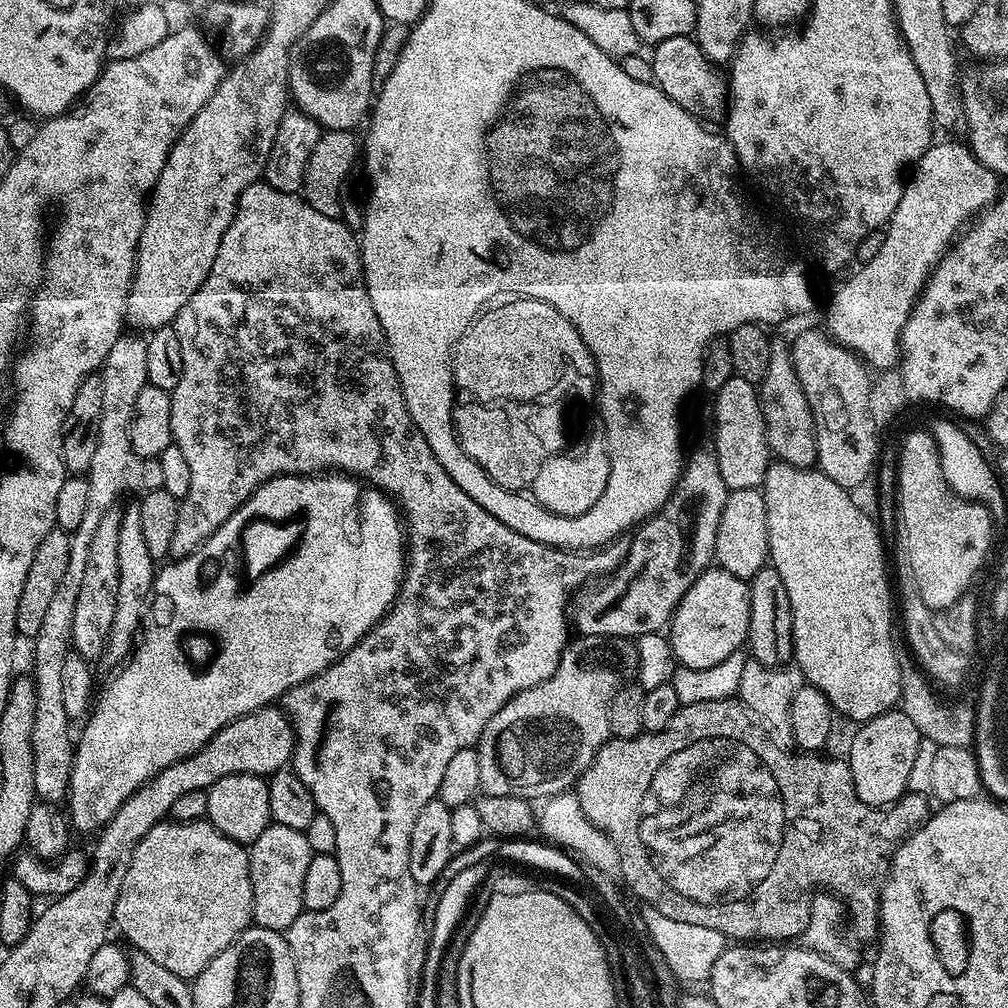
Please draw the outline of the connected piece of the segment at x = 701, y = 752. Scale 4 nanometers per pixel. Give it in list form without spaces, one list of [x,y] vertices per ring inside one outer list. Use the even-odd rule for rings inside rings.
[[[712,698],[696,699],[700,700],[694,701],[693,704],[685,703],[679,707],[674,716],[670,718],[669,724],[661,732],[645,731],[629,740],[609,739],[608,743],[603,744],[598,750],[592,765],[585,772],[580,773],[580,779],[574,785],[574,791],[580,797],[580,805],[586,818],[590,818],[590,822],[600,825],[608,833],[614,846],[618,846],[620,875],[623,883],[628,883],[629,890],[640,899],[640,902],[654,907],[655,910],[660,910],[668,918],[677,922],[688,922],[693,926],[706,926],[707,929],[718,930],[732,942],[792,942],[795,941],[792,940],[795,936],[796,939],[803,937],[804,931],[808,929],[810,901],[814,893],[823,889],[820,887],[824,883],[828,883],[833,888],[829,889],[846,905],[846,920],[849,925],[852,923],[853,933],[851,932],[851,935],[857,941],[875,941],[880,935],[878,888],[875,883],[873,885],[868,884],[865,888],[859,888],[859,876],[874,875],[876,867],[880,864],[880,856],[876,852],[870,853],[869,856],[859,856],[860,847],[864,844],[864,836],[868,836],[869,842],[874,847],[881,848],[885,854],[895,852],[896,845],[902,843],[905,836],[911,836],[917,828],[928,821],[930,815],[929,797],[927,795],[924,797],[924,794],[916,792],[905,793],[898,802],[899,807],[904,807],[904,812],[898,813],[897,816],[888,817],[889,813],[883,808],[865,807],[860,810],[864,812],[856,812],[856,808],[859,809],[861,803],[856,797],[847,759],[819,760],[818,757],[820,756],[816,754],[791,756],[793,754],[791,751],[776,748],[768,741],[767,736],[757,728],[753,717],[749,716],[739,703],[733,702],[731,704],[728,700],[708,700]],[[780,776],[800,776],[800,780],[796,780],[796,784],[800,784],[800,800],[784,800],[784,804],[788,804],[788,808],[784,808],[784,816],[800,816],[800,812],[812,812],[812,816],[816,816],[816,812],[820,812],[820,829],[824,831],[824,839],[820,840],[820,848],[780,848],[780,860],[776,860],[776,868],[772,868],[772,876],[760,877],[760,880],[764,880],[764,884],[760,884],[760,880],[756,880],[756,864],[760,864],[760,860],[756,860],[756,848],[760,848],[760,828],[756,828],[756,832],[752,832],[752,816],[764,816],[764,812],[768,812],[768,808],[780,808],[780,804],[776,804],[776,792],[772,792],[772,788],[784,788],[784,784],[780,784]],[[835,867],[844,867],[844,876],[848,880],[840,880]]]

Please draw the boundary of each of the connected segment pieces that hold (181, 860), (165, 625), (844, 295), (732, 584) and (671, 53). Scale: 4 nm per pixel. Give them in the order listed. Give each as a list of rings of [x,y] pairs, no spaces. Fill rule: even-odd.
[[[207,819],[195,820],[189,824],[175,822],[155,824],[150,830],[150,834],[146,834],[146,838],[142,838],[142,842],[138,842],[138,846],[130,858],[130,870],[126,870],[126,878],[122,881],[122,890],[118,890],[118,902],[114,906],[115,927],[120,927],[121,934],[133,944],[131,947],[135,951],[154,958],[154,962],[166,966],[166,970],[170,970],[170,974],[178,974],[178,978],[189,982],[195,981],[196,977],[202,974],[202,970],[206,970],[206,966],[210,966],[210,962],[214,962],[214,958],[218,958],[218,954],[222,954],[222,950],[231,946],[253,923],[248,853],[249,849],[245,845],[226,838],[213,824],[208,823]]]
[[[347,474],[276,476],[258,486],[258,490],[250,494],[248,501],[235,508],[230,518],[226,518],[226,522],[222,522],[222,526],[218,526],[218,530],[214,530],[214,534],[210,534],[210,538],[200,547],[188,556],[181,556],[171,562],[173,564],[165,563],[165,568],[161,567],[157,571],[156,579],[152,581],[150,607],[146,612],[146,623],[143,625],[138,647],[123,665],[125,668],[101,692],[99,689],[83,721],[84,729],[81,732],[79,729],[72,754],[72,773],[66,797],[66,812],[75,831],[77,828],[80,832],[99,833],[100,829],[110,822],[110,818],[114,818],[118,806],[122,806],[122,802],[126,802],[126,798],[130,798],[130,794],[134,794],[150,778],[166,770],[166,766],[174,766],[174,762],[190,758],[190,754],[202,750],[202,746],[206,746],[206,742],[210,742],[210,738],[214,738],[214,734],[218,734],[222,726],[260,708],[275,705],[294,686],[322,675],[333,662],[342,659],[392,609],[396,595],[400,593],[400,583],[404,580],[406,567],[406,528],[397,505],[381,489],[369,486]],[[255,528],[265,528],[268,532],[281,528],[280,537],[271,540],[270,537],[264,536],[261,540],[255,540],[254,537],[248,536],[248,532],[254,531]],[[292,536],[296,536],[296,541],[291,548],[288,543],[291,542]],[[191,648],[196,651],[196,656],[188,653]]]
[[[948,138],[945,144],[940,144],[940,142],[933,142],[929,148],[924,151],[922,158],[917,160],[914,167],[911,169],[910,175],[907,177],[904,193],[902,198],[898,202],[898,206],[894,210],[894,214],[888,220],[886,227],[883,229],[882,237],[884,236],[884,241],[876,248],[876,253],[833,294],[828,300],[828,313],[824,316],[823,327],[826,329],[829,336],[832,337],[836,343],[841,344],[844,348],[849,348],[851,352],[855,352],[861,360],[864,361],[865,365],[869,369],[875,370],[875,368],[892,368],[897,367],[898,361],[900,359],[900,331],[902,326],[906,326],[906,318],[910,318],[912,313],[912,308],[916,305],[916,300],[920,297],[920,292],[924,289],[924,284],[928,281],[928,275],[932,273],[933,268],[942,257],[944,253],[952,247],[954,241],[961,235],[962,229],[971,221],[973,218],[979,217],[981,213],[992,207],[993,202],[995,202],[997,196],[1000,195],[1002,191],[1001,177],[997,173],[991,172],[991,170],[983,164],[980,160],[977,160],[972,154],[971,147],[967,143],[961,142],[961,144],[955,144],[957,142],[955,139]]]
[[[709,566],[694,586],[677,604],[666,637],[672,646],[675,663],[681,669],[701,672],[729,663],[732,655],[745,647],[750,626],[750,594],[748,581],[734,578],[725,568]]]
[[[692,36],[666,38],[651,49],[650,59],[653,66],[653,78],[657,88],[660,88],[673,100],[682,106],[697,120],[709,122],[725,115],[728,110],[728,81],[725,73],[711,60],[702,54]]]

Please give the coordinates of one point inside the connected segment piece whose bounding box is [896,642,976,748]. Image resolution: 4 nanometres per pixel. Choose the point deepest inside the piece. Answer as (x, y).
(943, 724)

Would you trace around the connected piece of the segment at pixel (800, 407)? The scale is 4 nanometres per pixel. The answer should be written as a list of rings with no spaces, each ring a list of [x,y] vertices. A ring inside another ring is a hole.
[[[779,338],[772,341],[770,362],[766,366],[766,374],[760,380],[758,391],[762,418],[766,422],[769,453],[781,464],[793,464],[799,468],[813,467],[817,463],[816,427],[810,402],[806,402],[802,382],[798,382],[789,345],[783,344]]]

